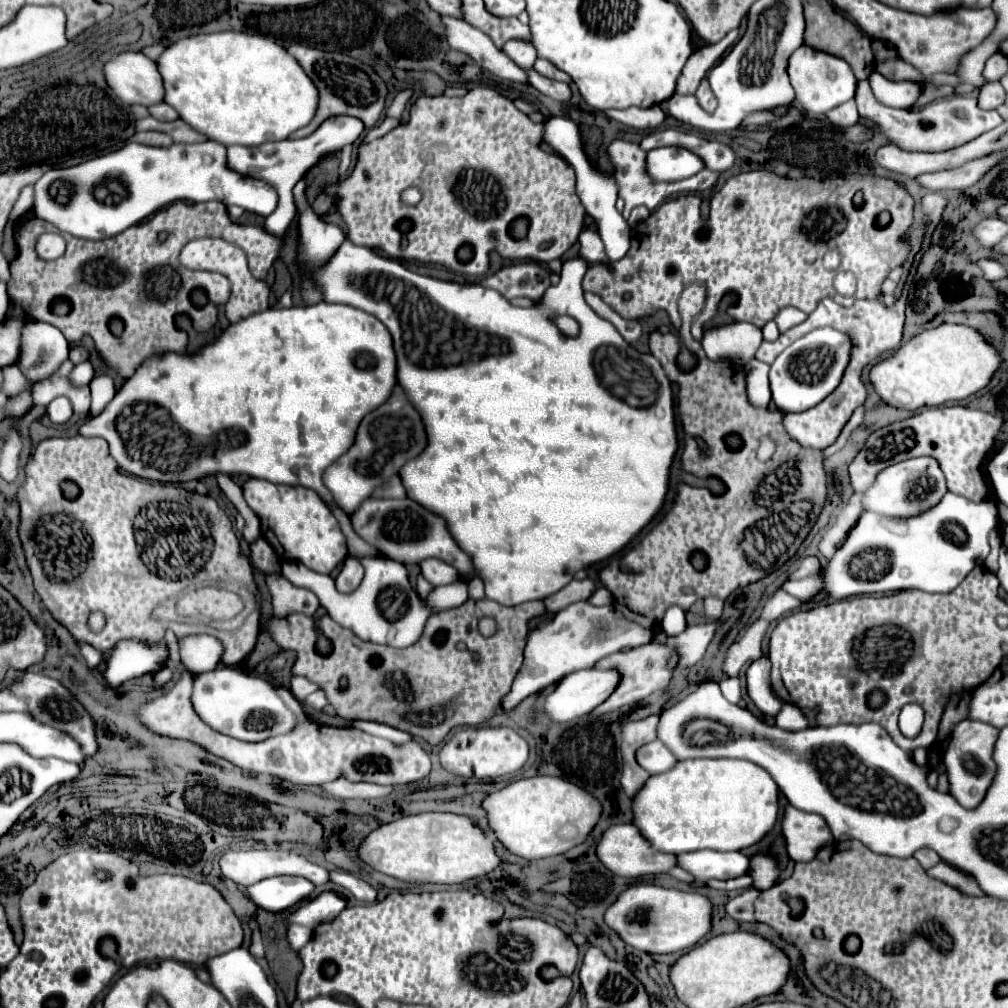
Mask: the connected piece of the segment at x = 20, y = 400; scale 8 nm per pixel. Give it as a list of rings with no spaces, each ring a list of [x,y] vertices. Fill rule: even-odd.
[[[22,392],[22,394],[14,396],[14,398],[10,398],[10,402],[8,402],[8,406],[6,406],[6,412],[8,412],[8,416],[20,418],[20,416],[24,416],[30,408],[32,408],[32,396],[30,396],[30,392]]]

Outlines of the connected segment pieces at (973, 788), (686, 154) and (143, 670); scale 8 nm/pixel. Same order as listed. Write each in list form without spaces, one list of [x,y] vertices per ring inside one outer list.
[[[962,720],[956,724],[948,748],[946,748],[946,772],[950,782],[950,794],[964,806],[964,808],[976,808],[982,798],[986,796],[986,790],[990,788],[994,776],[996,776],[996,762],[992,758],[994,744],[998,738],[998,730],[994,726],[988,726],[978,720]]]
[[[680,146],[656,148],[648,152],[648,174],[652,174],[652,178],[660,178],[660,182],[684,180],[702,168],[702,158]]]
[[[122,640],[116,644],[114,654],[106,664],[104,680],[112,688],[118,688],[122,682],[130,678],[154,672],[158,666],[166,662],[166,658],[168,658],[166,642],[148,646],[140,640]]]

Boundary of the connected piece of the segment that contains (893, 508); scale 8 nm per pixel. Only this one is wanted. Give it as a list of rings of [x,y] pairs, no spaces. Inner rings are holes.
[[[920,456],[920,458],[904,460],[900,464],[894,464],[882,470],[876,482],[866,490],[864,504],[866,508],[882,512],[882,514],[912,516],[912,514],[920,514],[920,510],[926,510],[926,506],[940,502],[940,498],[946,492],[948,490],[944,488],[944,472],[940,470],[938,460],[930,456]]]

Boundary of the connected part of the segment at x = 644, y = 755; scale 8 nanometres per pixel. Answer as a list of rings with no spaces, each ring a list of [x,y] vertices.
[[[660,740],[650,742],[648,746],[642,746],[636,756],[638,756],[640,766],[644,766],[644,770],[648,770],[650,774],[668,772],[678,762],[678,758]]]

